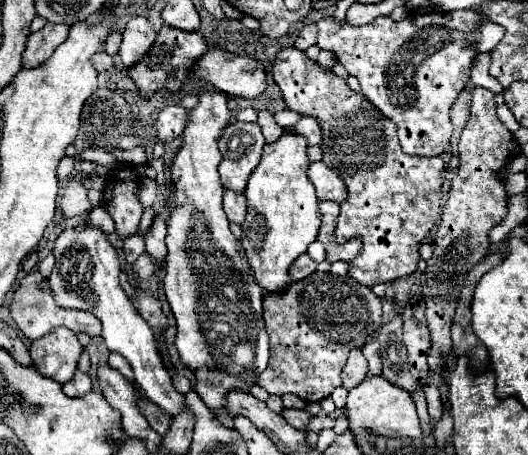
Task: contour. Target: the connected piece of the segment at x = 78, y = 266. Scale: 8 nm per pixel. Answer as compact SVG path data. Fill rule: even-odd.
M66 227L52 243L52 253L56 265L48 277L48 283L58 305L94 313L102 321L102 339L108 351L120 353L130 361L134 383L142 389L142 393L166 415L180 415L184 409L184 395L174 389L170 373L162 365L162 357L154 343L154 333L144 323L144 319L136 315L132 301L120 287L120 259L108 235L98 227Z

